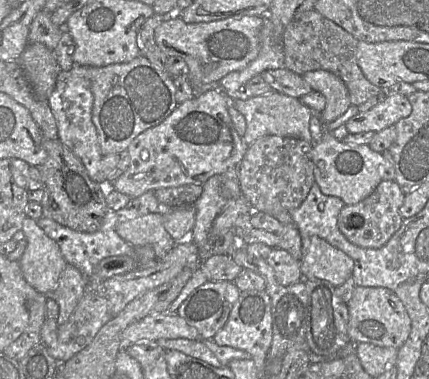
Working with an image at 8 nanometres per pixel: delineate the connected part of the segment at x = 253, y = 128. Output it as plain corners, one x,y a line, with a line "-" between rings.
271,92
245,100
233,100
231,104
246,119
246,132
242,137
248,145
266,135
298,138
315,144
310,133
310,120
313,111
303,104
300,99
278,92

